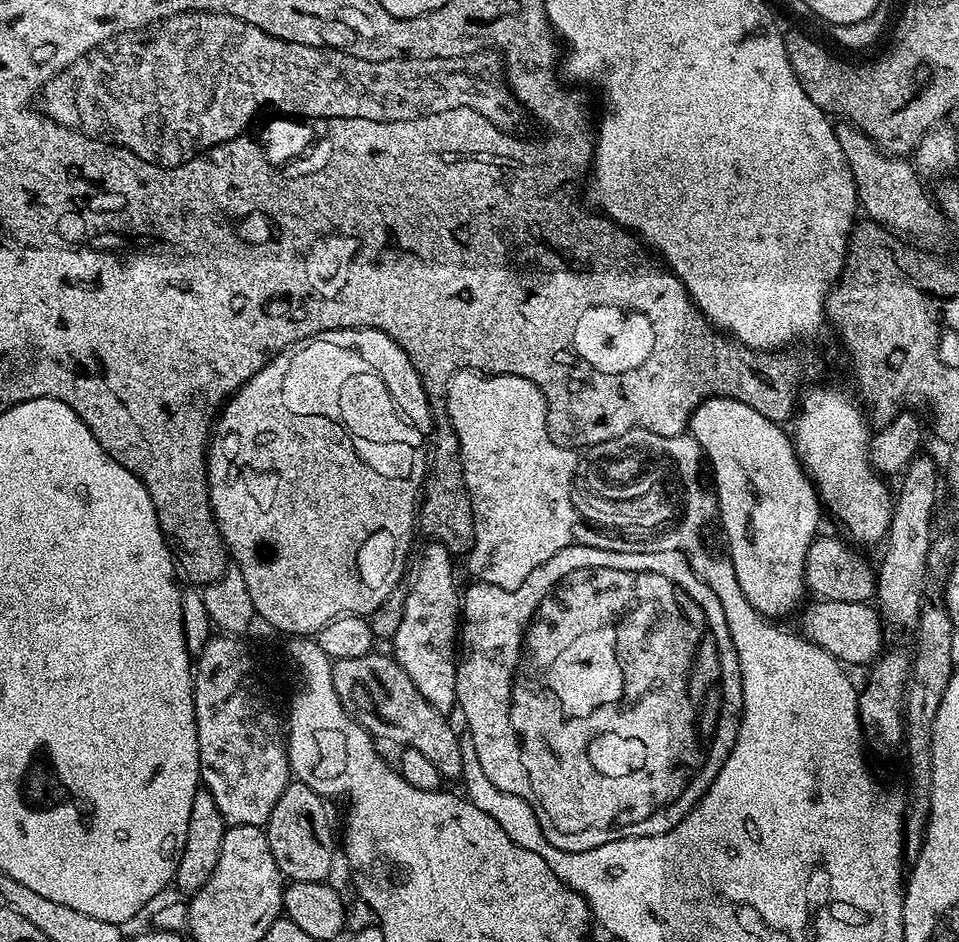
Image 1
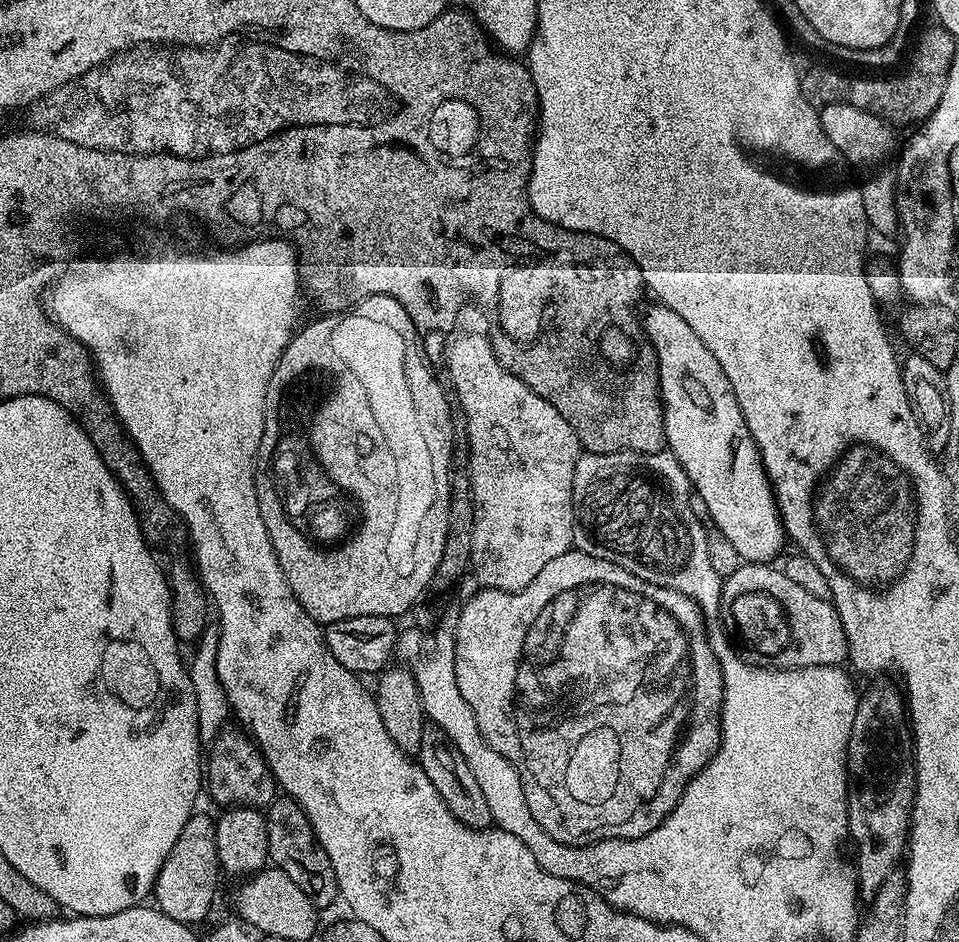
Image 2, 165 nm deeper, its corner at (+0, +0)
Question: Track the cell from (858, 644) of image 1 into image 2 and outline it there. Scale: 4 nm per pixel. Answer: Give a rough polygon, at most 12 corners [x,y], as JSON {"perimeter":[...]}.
{"perimeter":[[771,563],[723,577],[723,619],[760,668],[840,666],[831,599]]}

